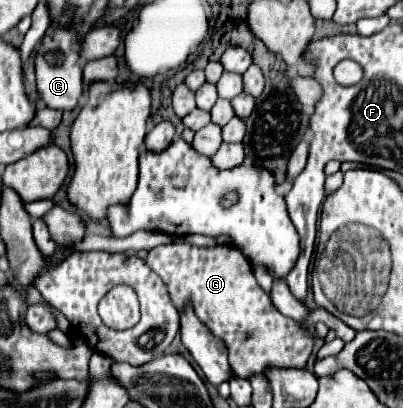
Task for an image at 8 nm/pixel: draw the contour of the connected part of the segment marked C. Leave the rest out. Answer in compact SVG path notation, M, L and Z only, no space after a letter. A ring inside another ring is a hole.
M48 27L46 35L42 37L36 49L34 69L36 69L36 87L38 87L36 99L42 101L48 109L66 111L66 109L74 109L82 101L84 95L82 65L80 65L78 43L74 43L74 31L70 31L70 27Z

